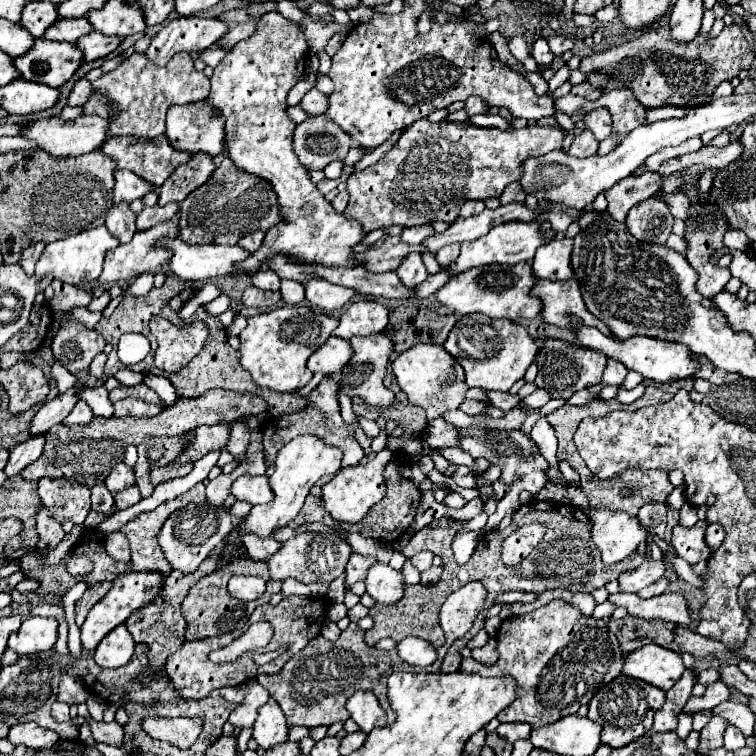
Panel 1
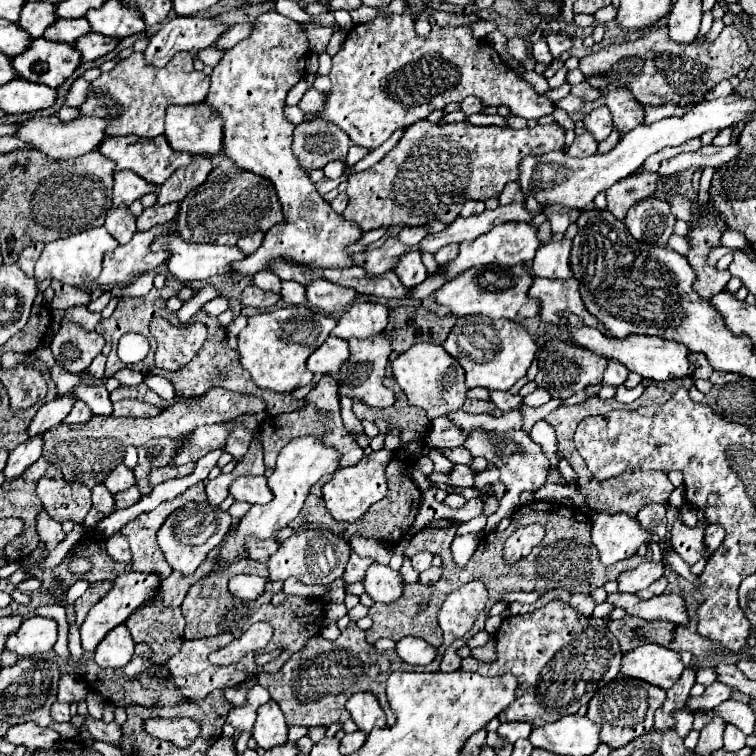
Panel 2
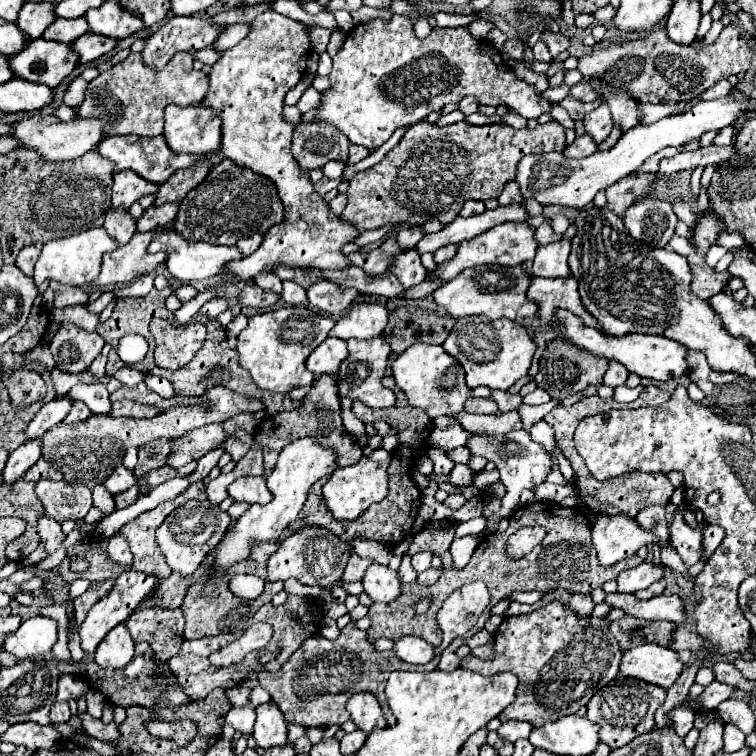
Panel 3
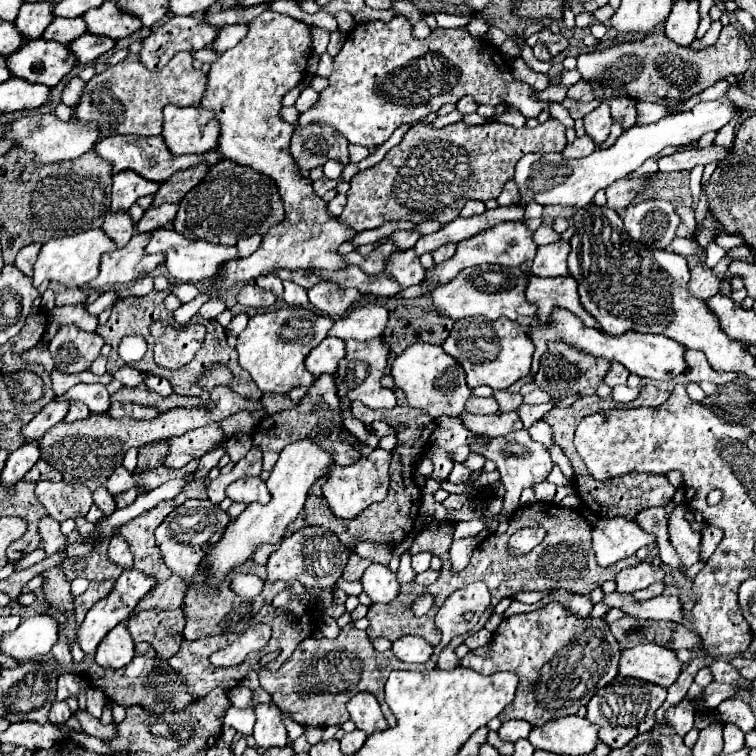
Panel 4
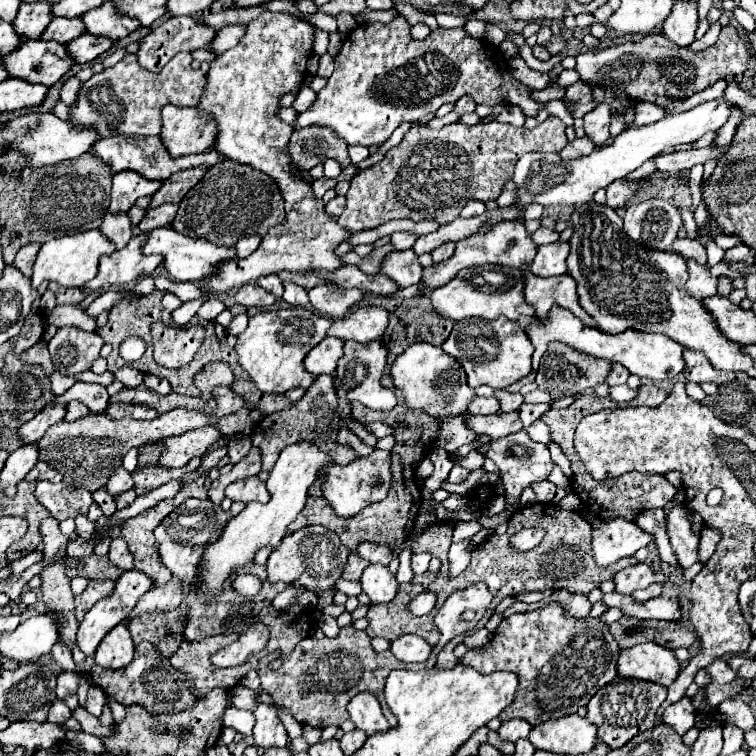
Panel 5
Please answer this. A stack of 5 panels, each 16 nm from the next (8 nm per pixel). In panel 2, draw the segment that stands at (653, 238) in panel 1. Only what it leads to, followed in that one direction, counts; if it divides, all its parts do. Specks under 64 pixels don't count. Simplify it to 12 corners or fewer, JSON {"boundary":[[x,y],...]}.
{"boundary":[[646,198],[626,212],[636,240],[666,246],[676,216],[666,200]]}

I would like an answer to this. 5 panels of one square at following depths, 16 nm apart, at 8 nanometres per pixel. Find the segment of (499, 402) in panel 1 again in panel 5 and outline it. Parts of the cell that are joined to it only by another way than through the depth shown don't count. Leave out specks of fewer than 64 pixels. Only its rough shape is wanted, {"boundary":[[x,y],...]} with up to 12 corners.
{"boundary":[[496,390],[502,412],[514,412],[522,404],[520,392]]}

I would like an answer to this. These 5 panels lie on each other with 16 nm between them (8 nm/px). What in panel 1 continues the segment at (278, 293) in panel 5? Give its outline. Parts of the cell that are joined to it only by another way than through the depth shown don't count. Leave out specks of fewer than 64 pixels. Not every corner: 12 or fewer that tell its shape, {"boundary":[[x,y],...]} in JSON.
{"boundary":[[260,270],[252,284],[262,290],[280,290],[280,278],[272,270]]}

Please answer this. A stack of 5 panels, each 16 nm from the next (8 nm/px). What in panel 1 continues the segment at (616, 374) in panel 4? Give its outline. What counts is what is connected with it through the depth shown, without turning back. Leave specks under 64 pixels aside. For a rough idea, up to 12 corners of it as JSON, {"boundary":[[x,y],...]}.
{"boundary":[[608,360],[604,384],[620,386],[626,378],[626,368]]}

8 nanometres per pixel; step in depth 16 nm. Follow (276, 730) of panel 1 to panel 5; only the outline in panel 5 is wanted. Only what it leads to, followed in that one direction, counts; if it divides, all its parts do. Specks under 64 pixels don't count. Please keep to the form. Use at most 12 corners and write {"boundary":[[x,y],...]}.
{"boundary":[[272,704],[254,710],[254,742],[260,748],[288,746],[288,734]]}

